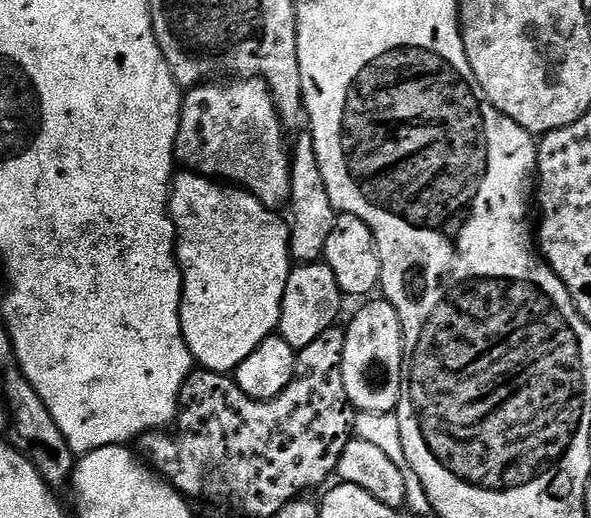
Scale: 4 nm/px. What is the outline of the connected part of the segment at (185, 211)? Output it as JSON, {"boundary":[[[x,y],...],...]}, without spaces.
{"boundary":[[[181,170],[173,177],[171,191],[169,193],[169,212],[173,215],[173,225],[177,227],[177,265],[181,268],[181,329],[183,338],[187,342],[189,352],[194,361],[202,369],[219,372],[222,374],[232,373],[263,342],[267,337],[278,331],[281,323],[281,307],[283,306],[283,290],[287,290],[287,278],[291,271],[291,257],[289,255],[289,230],[290,225],[280,220],[278,213],[268,208],[259,198],[255,198],[240,186],[230,186],[225,182],[203,176],[199,172]]]}

